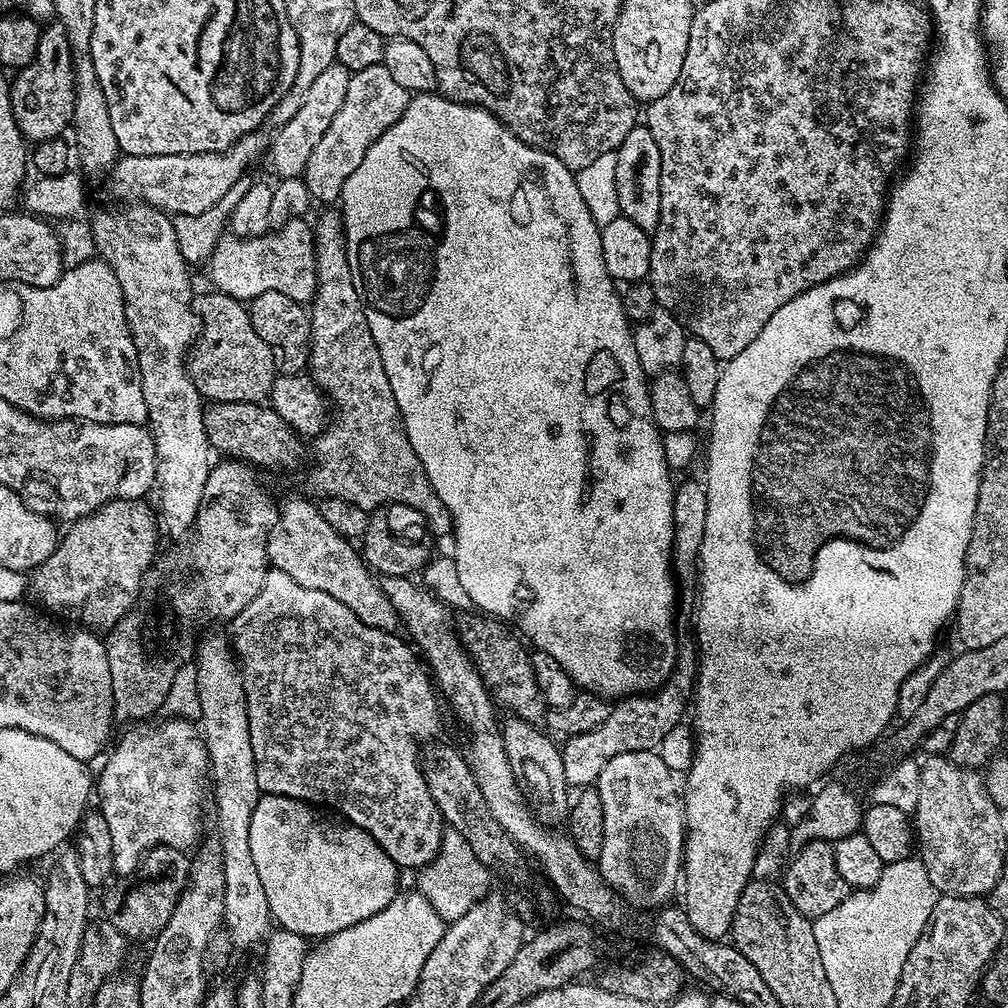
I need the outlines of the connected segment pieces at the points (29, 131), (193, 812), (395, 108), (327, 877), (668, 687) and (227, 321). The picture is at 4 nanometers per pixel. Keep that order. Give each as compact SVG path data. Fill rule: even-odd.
M59 22L49 23L40 34L38 50L35 58L15 73L16 81L10 84L10 99L12 101L12 117L16 119L18 130L25 141L39 142L55 140L61 135L64 127L71 125L74 120L74 98L76 97L76 75L72 69L72 47L68 41L68 29Z
M168 718L165 721L153 732L128 736L116 749L113 747L112 757L105 762L100 772L100 780L98 776L98 808L106 818L106 826L110 828L112 867L117 877L137 871L142 849L149 844L183 850L195 849L198 844L196 835L200 832L200 779L206 776L208 749L201 739L201 729L195 723L179 718Z
M384 64L349 75L346 102L342 102L342 110L334 114L334 122L330 122L326 134L322 134L318 146L312 150L304 171L305 182L315 201L335 203L339 199L345 182L361 165L366 150L370 150L370 146L374 146L374 142L378 142L378 138L382 138L382 134L402 118L409 99L410 93L394 82L393 75Z
M264 794L261 795L260 801L254 806L254 814L250 818L250 858L254 860L254 870L258 872L258 882L262 882L262 890L268 903L269 917L275 923L277 920L280 923L277 925L283 931L292 932L296 936L303 936L305 938L313 938L312 936L327 938L334 935L335 932L341 932L350 926L360 924L366 918L378 914L378 910L382 910L398 895L398 888L396 888L396 872L398 873L398 866L377 846L374 840L367 836L361 828L354 828L347 822L331 824L330 821L323 820L316 812L319 811L313 805L305 804L303 800Z
M679 671L673 678L653 693L637 694L621 699L611 709L607 721L592 732L572 737L561 747L563 774L569 787L584 788L593 785L610 758L618 754L648 752L657 749L670 730L681 723L686 695L694 686L692 674Z
M213 291L211 295L198 300L198 339L186 364L188 376L205 401L218 404L263 401L277 378L278 357L258 338L258 330L254 330L247 307L241 301L223 292Z

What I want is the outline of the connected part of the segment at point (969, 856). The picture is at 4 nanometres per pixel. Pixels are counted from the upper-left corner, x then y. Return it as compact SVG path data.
M944 754L923 758L921 797L914 813L914 836L918 844L920 840L918 859L937 893L987 897L1006 862L1001 809L985 792L985 785L975 771L960 767Z

